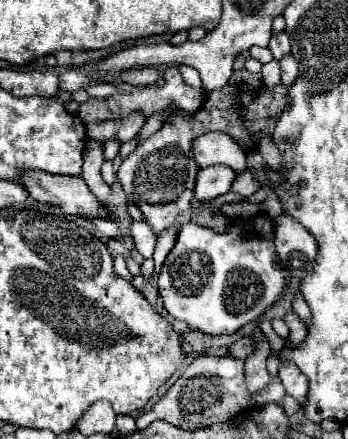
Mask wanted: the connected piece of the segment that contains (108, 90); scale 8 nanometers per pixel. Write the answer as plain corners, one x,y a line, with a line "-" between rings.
99,82
99,84
91,84
91,86
85,86
85,90
89,92
91,98
93,98
93,96
97,96
97,98
107,98
107,96
113,96
113,94
119,92
119,88
117,88
115,84
103,84
103,82

